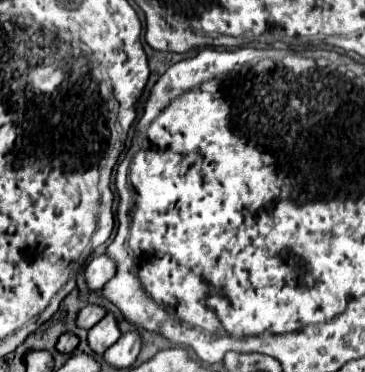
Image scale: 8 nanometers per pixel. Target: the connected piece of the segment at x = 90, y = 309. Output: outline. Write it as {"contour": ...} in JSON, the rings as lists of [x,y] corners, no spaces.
{"contour":[[[86,305],[80,313],[78,313],[78,319],[76,319],[76,325],[80,329],[92,329],[102,317],[106,315],[104,307],[96,307],[96,305]]]}

